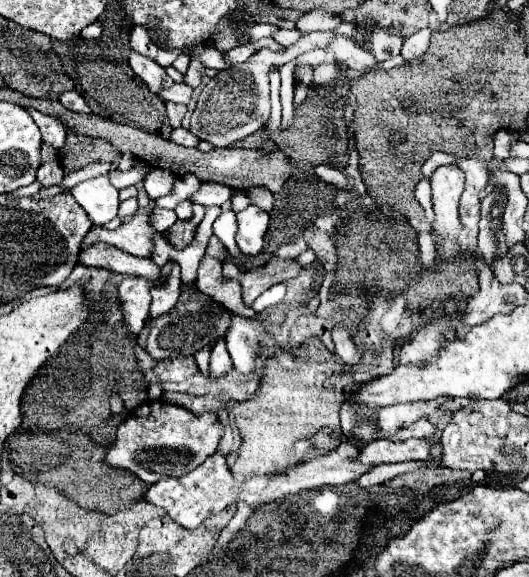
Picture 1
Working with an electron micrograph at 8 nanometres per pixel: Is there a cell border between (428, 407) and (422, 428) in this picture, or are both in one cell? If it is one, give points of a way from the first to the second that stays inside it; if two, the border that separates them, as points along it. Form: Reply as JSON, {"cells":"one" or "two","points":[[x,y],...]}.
{"cells":"two","points":[[387,436],[395,435],[404,427],[410,426],[417,420],[426,417]]}

